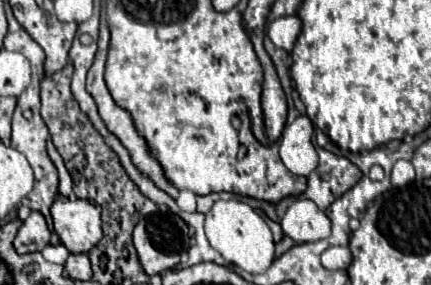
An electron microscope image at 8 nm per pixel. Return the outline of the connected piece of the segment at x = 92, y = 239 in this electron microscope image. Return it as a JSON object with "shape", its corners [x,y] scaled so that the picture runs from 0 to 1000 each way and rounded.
{"shape":[[[132,695],[118,723],[123,800],[169,891],[206,884],[234,835],[234,723],[188,695]]]}

